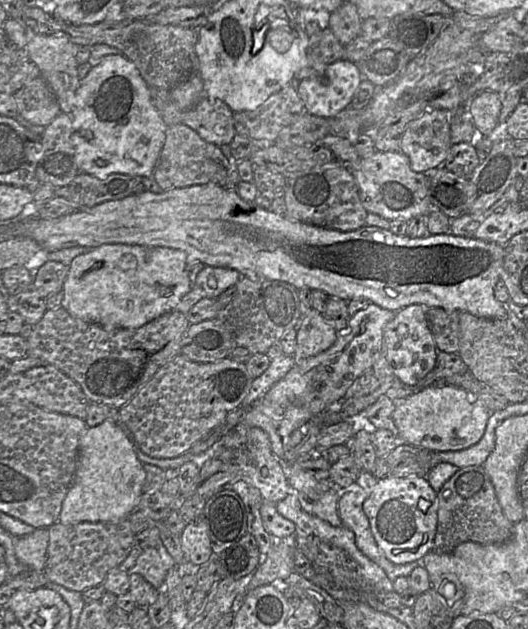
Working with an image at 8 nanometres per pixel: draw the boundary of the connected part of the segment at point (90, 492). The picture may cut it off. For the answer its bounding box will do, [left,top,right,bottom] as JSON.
[58,420,144,525]

